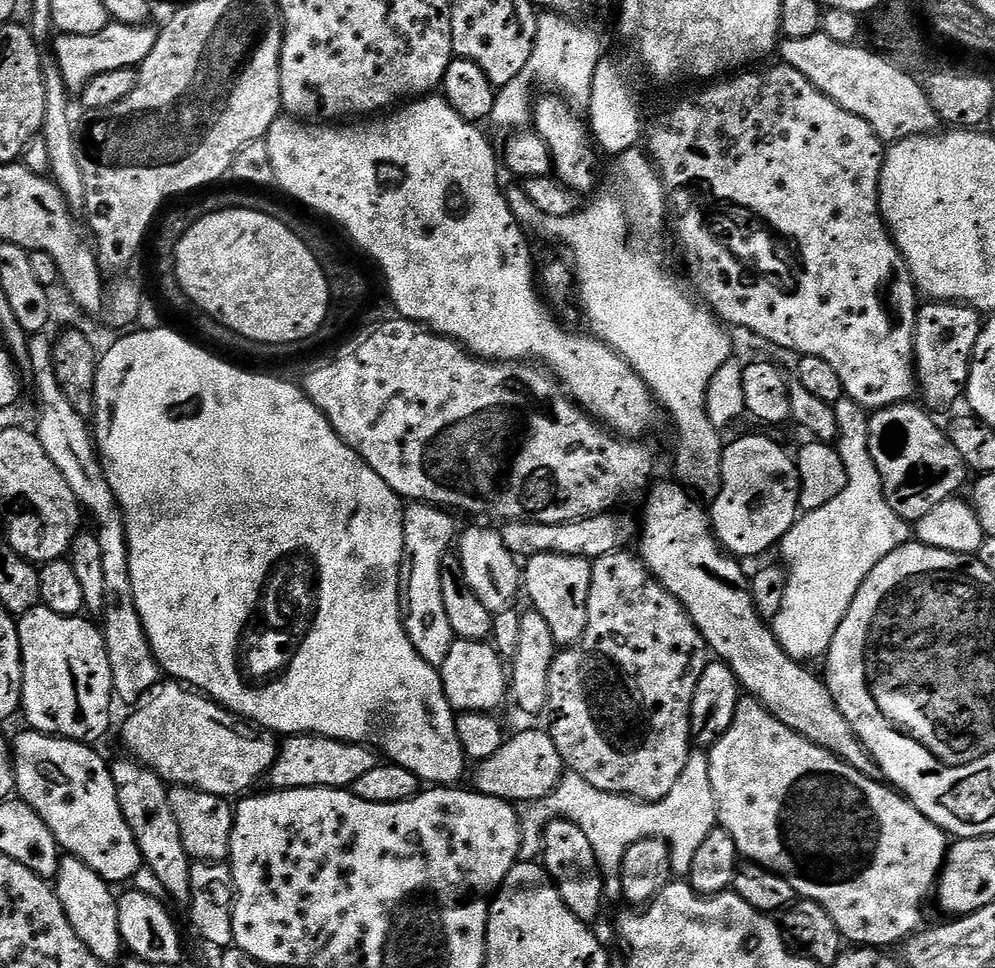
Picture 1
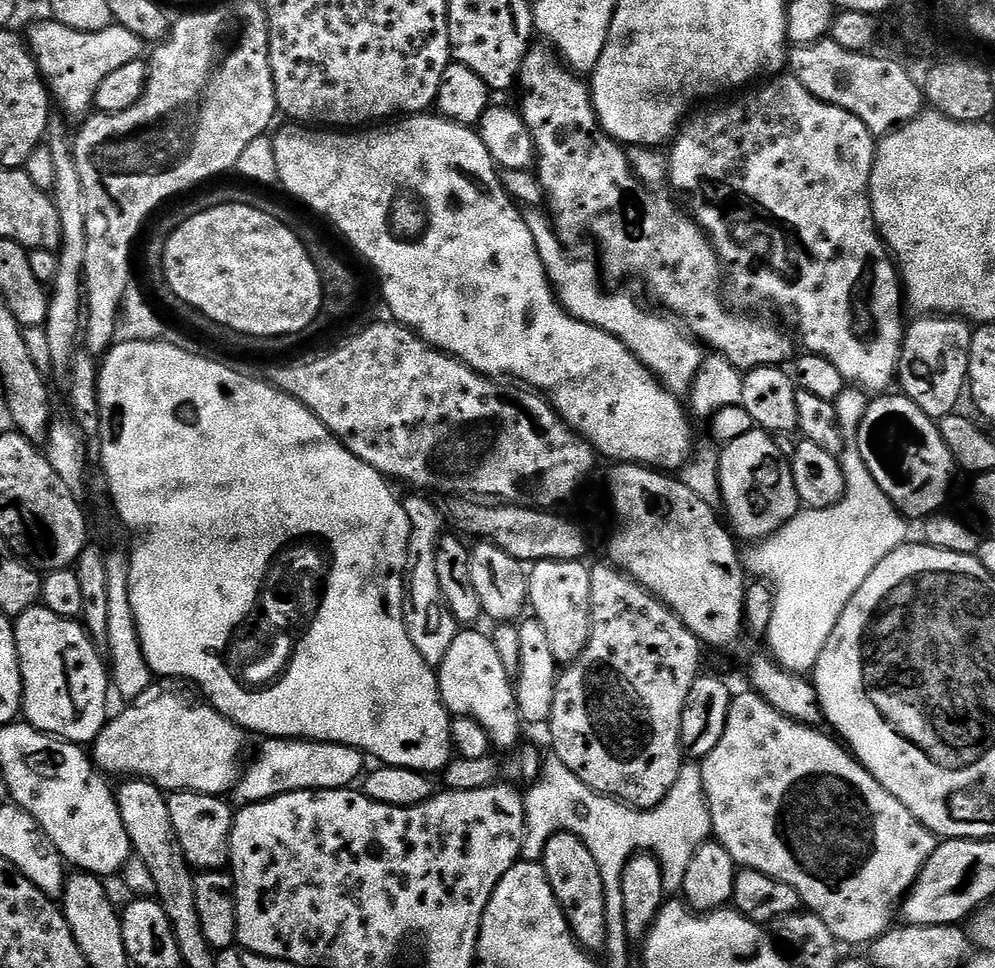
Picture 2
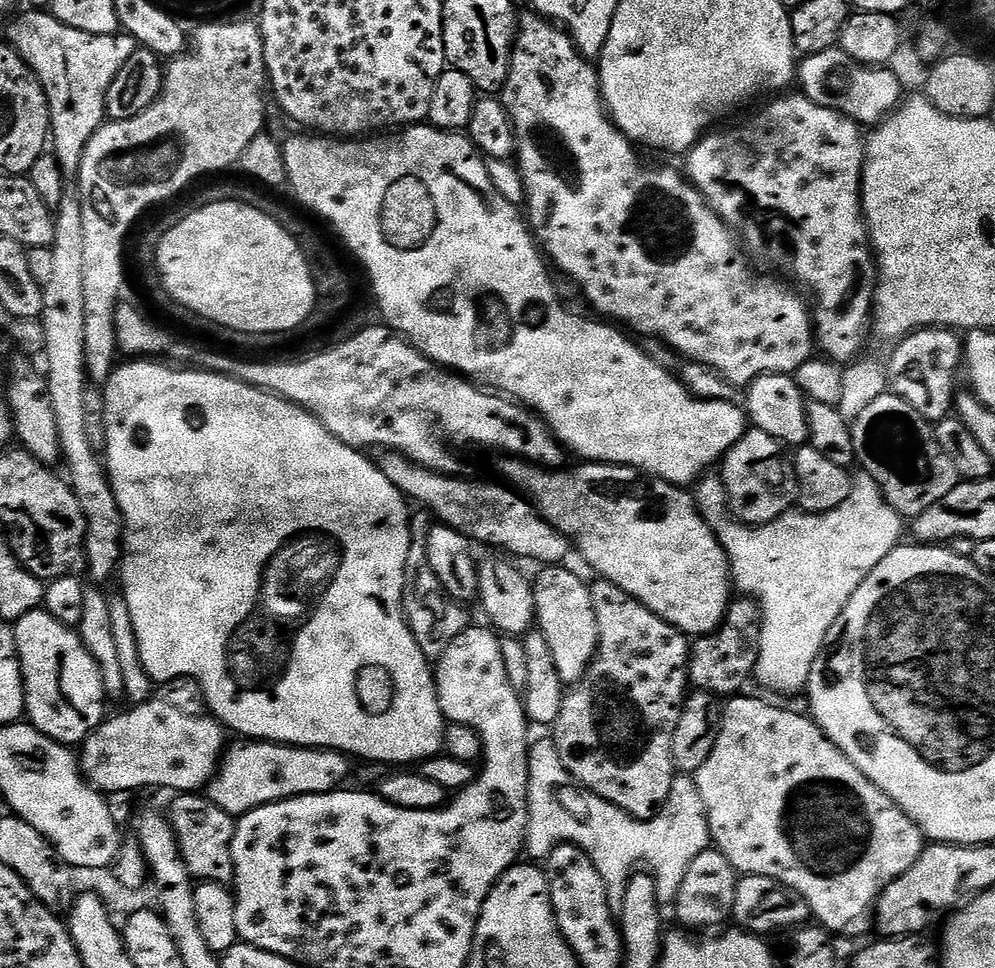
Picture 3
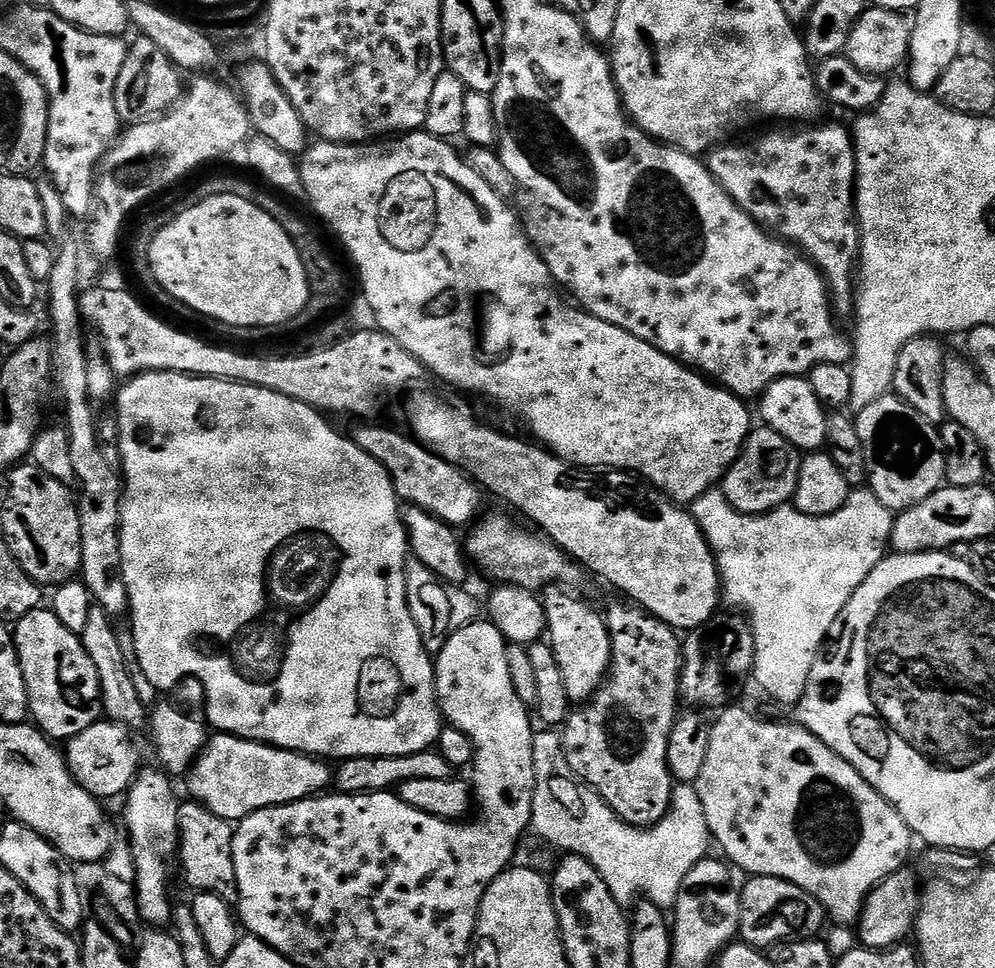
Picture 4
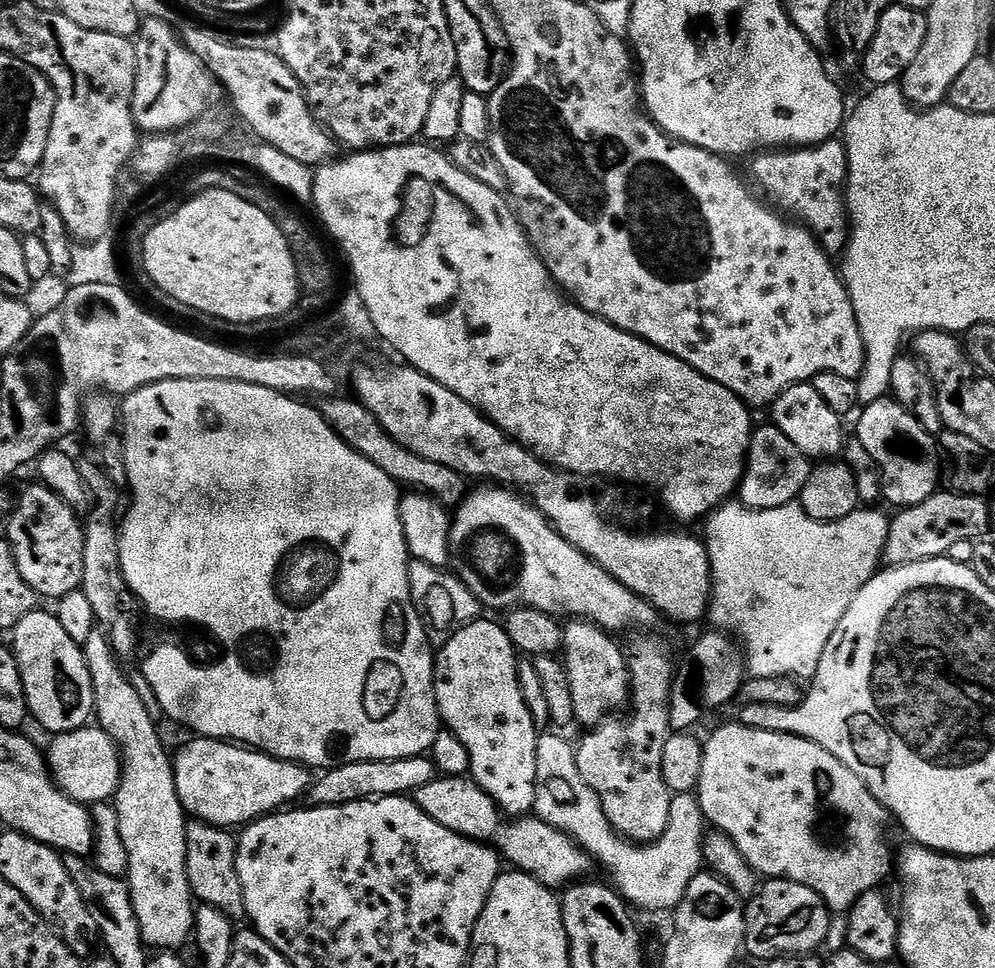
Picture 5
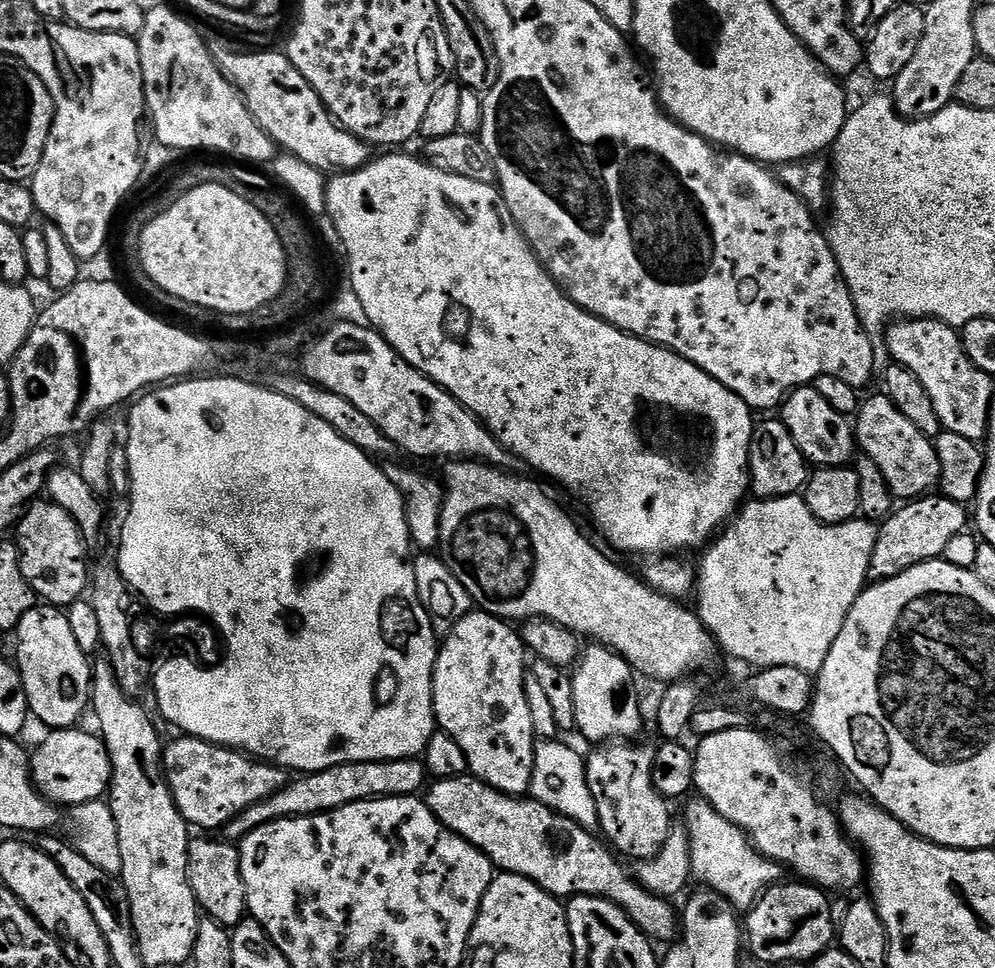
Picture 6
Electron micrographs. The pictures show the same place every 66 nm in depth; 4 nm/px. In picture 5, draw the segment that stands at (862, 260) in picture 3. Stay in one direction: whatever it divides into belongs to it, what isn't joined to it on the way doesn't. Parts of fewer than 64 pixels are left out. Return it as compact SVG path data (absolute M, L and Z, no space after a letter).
M833 138L811 146L764 150L753 155L751 160L751 179L754 184L756 179L755 187L761 193L764 191L763 195L781 213L803 224L819 240L825 252L837 254L847 249L850 235L850 221L846 215L848 155L839 139Z

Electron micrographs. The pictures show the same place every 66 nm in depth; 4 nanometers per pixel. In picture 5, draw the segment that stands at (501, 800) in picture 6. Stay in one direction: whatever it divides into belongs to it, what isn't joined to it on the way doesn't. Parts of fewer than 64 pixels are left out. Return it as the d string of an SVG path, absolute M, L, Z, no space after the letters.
M444 776L434 782L426 782L426 786L414 793L414 800L436 826L495 848L507 863L508 860L512 863L509 865L515 871L533 876L550 889L563 889L587 877L591 873L588 871L594 868L592 857L565 832L532 814L509 818L501 812L492 795L483 792L468 776Z

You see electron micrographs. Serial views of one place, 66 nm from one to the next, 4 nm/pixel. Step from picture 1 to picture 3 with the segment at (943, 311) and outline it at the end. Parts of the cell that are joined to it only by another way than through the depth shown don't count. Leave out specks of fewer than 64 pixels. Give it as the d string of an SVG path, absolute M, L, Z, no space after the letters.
M921 328L919 332L911 332L903 340L895 345L892 357L886 360L888 369L888 382L891 395L902 398L922 414L929 422L939 422L947 420L953 415L954 401L958 395L956 388L956 371L961 371L962 361L964 360L964 346L959 336L950 328Z

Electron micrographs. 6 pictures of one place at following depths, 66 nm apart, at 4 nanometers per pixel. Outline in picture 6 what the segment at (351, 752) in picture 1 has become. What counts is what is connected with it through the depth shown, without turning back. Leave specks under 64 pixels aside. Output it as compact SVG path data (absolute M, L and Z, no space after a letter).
M181 735L179 739L172 745L169 743L164 749L164 777L182 818L188 821L193 829L223 829L235 816L242 814L250 806L278 794L284 785L289 783L289 773L275 764L265 764L263 760L255 759L243 752L221 748L219 744L197 740L194 736Z

